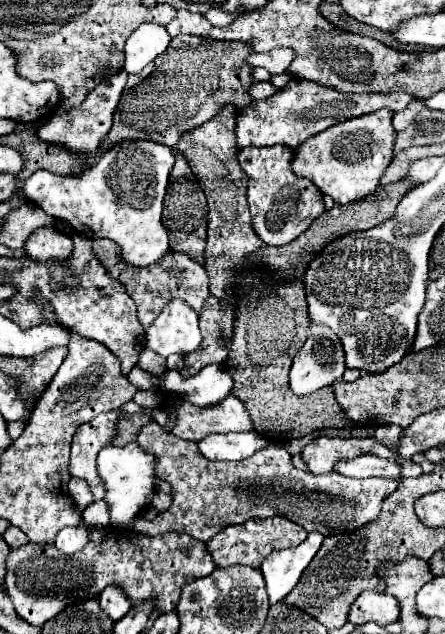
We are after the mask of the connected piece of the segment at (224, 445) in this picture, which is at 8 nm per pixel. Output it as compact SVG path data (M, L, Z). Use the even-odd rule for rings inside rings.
M210 434L206 438L200 440L200 454L204 454L204 458L208 460L230 460L230 462L240 462L242 458L250 458L252 454L256 454L258 450L262 450L264 446L268 446L270 442L260 436L260 434Z

